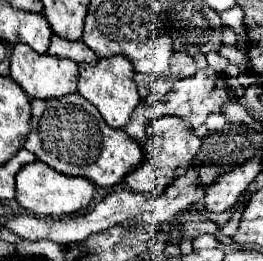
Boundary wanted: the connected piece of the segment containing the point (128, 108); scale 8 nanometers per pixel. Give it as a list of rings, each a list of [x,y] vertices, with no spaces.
[[[113,56],[113,58],[101,58],[97,64],[79,64],[79,84],[77,92],[87,98],[97,110],[101,112],[103,120],[113,126],[113,128],[123,128],[135,106],[139,104],[139,94],[137,94],[137,84],[133,80],[135,70],[133,64],[127,56]]]

